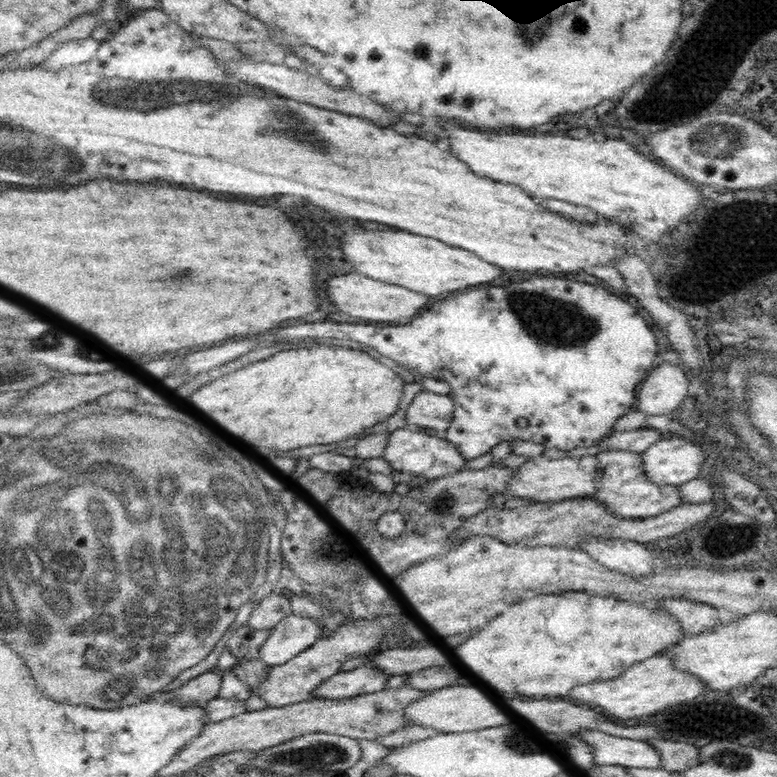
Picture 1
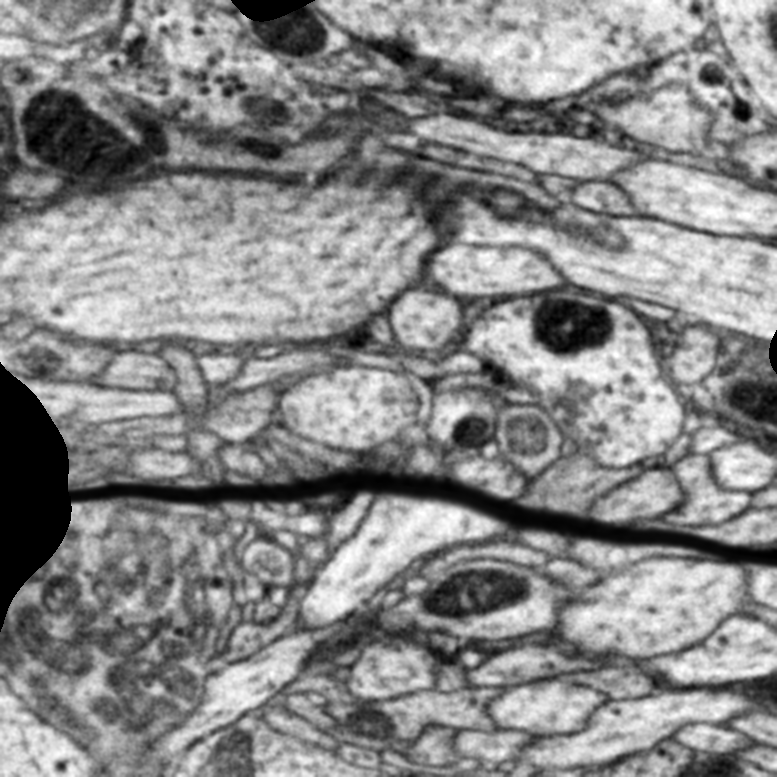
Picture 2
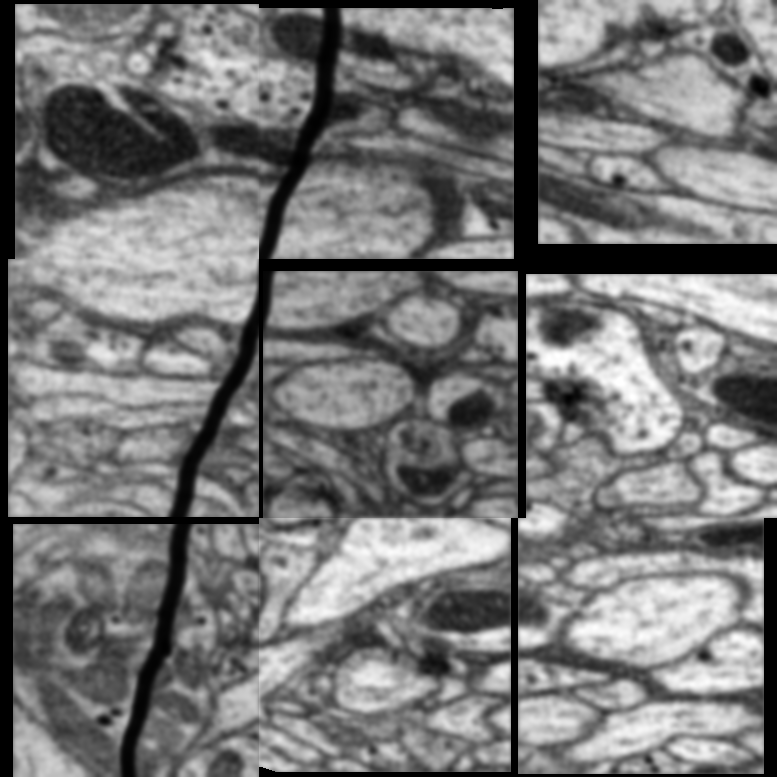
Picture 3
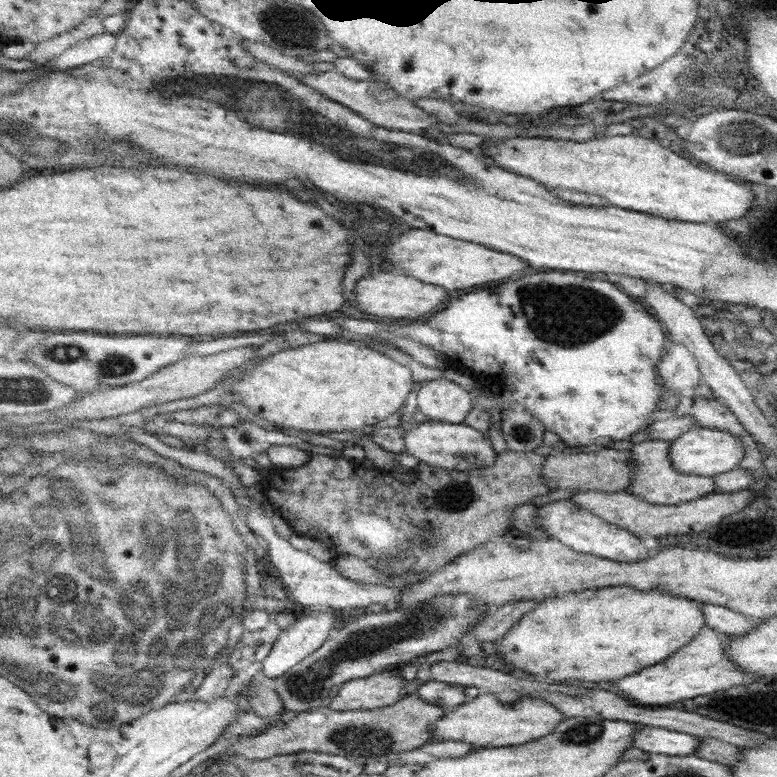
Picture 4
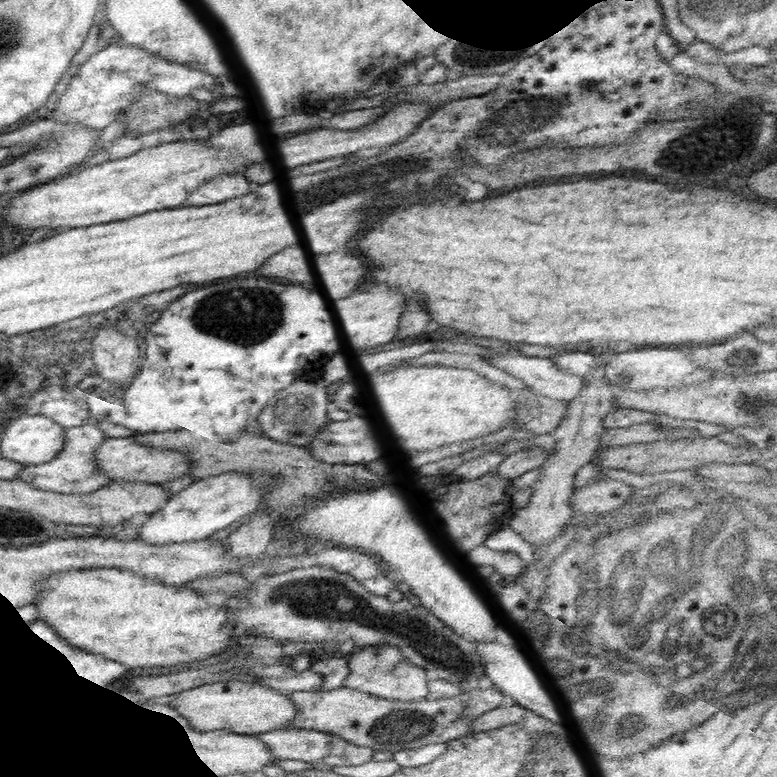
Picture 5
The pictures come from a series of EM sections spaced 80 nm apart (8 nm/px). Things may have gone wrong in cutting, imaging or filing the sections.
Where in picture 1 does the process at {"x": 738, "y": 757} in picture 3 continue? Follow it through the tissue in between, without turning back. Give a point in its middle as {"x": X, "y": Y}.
{"x": 629, "y": 753}

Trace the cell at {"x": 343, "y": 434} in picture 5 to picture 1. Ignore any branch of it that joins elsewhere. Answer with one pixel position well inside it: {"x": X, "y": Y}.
{"x": 411, "y": 451}

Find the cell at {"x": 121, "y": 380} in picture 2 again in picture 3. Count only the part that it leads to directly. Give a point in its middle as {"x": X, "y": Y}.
{"x": 165, "y": 358}

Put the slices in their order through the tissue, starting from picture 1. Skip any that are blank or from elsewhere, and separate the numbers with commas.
1, 4, 5, 2, 3

